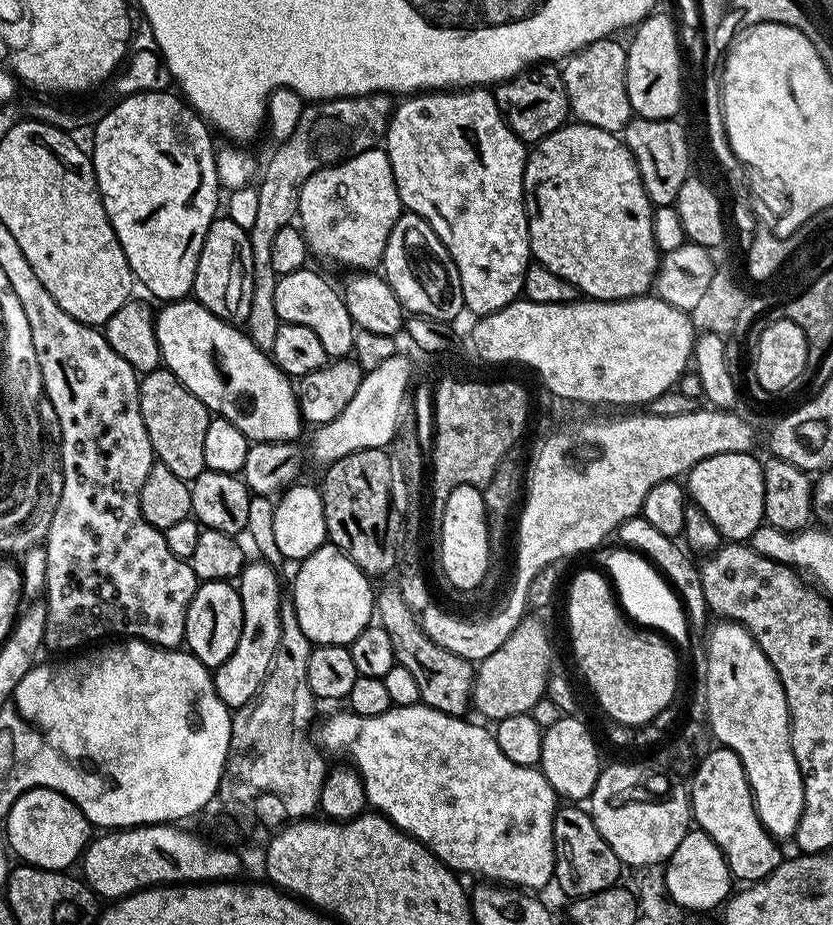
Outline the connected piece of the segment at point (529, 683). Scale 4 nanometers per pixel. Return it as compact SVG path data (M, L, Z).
M531 618L521 620L514 634L510 634L510 638L506 638L506 642L502 642L502 646L490 654L490 658L475 665L471 707L477 708L488 722L523 712L531 713L534 702L538 702L547 693L550 675L548 667L551 664L552 644L548 641L547 630Z

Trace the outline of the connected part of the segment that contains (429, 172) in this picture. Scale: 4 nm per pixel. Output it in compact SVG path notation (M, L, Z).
M477 86L467 90L433 90L423 94L412 94L401 100L404 101L395 105L386 133L386 151L390 158L390 166L394 174L396 189L400 195L401 205L407 211L418 214L426 222L430 222L434 234L438 234L438 238L446 246L446 250L460 275L465 309L469 313L472 311L473 317L476 318L498 312L525 291L525 279L528 272L526 270L528 264L530 265L528 214L525 212L524 202L524 167L528 161L526 145L523 140L519 140L512 133L510 126L504 121L498 110L495 95L487 87Z

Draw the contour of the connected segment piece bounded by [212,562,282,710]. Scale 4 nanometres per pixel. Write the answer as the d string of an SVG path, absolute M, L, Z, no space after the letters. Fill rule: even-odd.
M263 562L245 563L244 569L239 574L238 587L242 598L242 634L238 634L238 646L234 646L234 654L230 654L230 658L226 658L226 662L222 662L222 666L214 669L212 678L218 698L222 698L222 702L229 710L241 708L243 704L256 697L265 678L268 677L272 658L280 649L280 602L282 593L280 593L280 580L276 574L278 572L275 567Z

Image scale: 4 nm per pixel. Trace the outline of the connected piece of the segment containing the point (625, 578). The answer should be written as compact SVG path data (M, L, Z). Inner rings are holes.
M632 550L619 551L606 553L603 567L614 585L614 592L621 609L637 625L663 634L673 645L681 646L680 644L686 643L690 625L680 603L680 597L676 595L672 585L645 557Z

